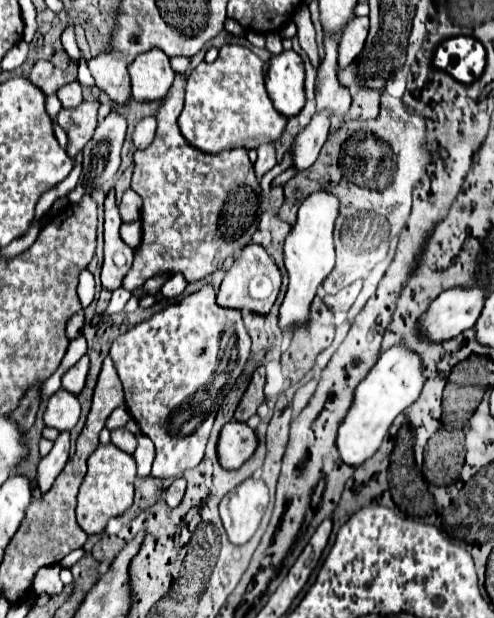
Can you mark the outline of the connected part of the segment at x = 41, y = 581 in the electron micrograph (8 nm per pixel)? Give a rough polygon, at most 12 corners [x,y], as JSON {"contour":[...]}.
{"contour":[[44,568],[36,576],[40,594],[60,594],[62,582],[52,576],[56,568]]}

